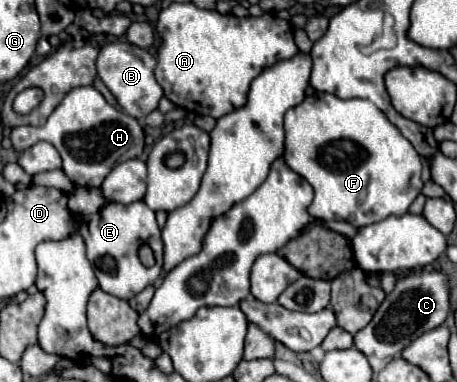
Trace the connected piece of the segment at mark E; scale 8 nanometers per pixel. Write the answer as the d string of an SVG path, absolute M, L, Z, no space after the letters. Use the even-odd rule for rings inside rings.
M143 201L129 205L109 203L97 215L83 217L79 221L79 233L87 245L87 259L95 271L99 287L119 299L131 299L141 293L147 285L153 285L163 273L163 243L161 229L155 221L155 211L151 211ZM141 241L147 241L155 251L155 265L143 267L137 257L137 247Z

